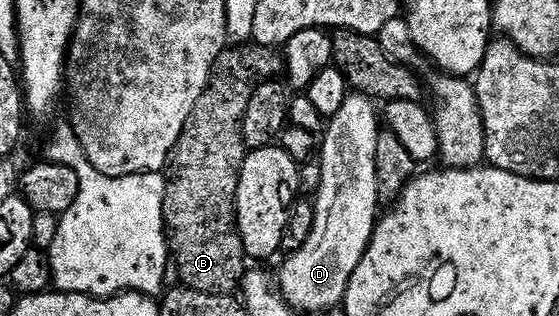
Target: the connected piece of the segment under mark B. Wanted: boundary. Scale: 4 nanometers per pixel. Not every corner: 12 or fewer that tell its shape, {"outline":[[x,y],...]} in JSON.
{"outline":[[225,47],[169,153],[163,218],[184,287],[228,296],[247,257],[241,123],[280,51]]}

